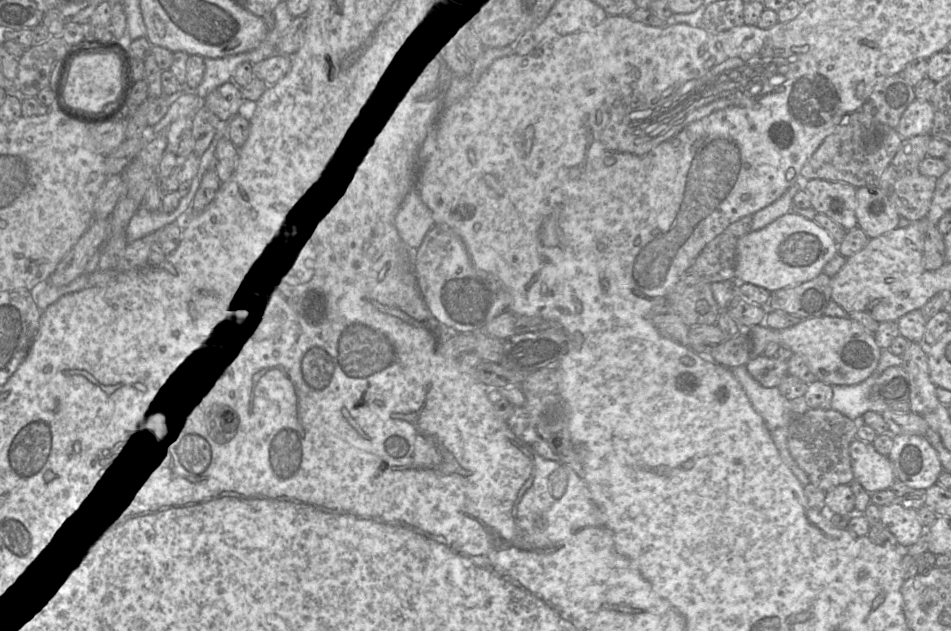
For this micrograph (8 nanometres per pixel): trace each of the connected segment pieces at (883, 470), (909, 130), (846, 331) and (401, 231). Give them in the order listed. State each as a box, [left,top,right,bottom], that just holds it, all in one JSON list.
[[849,437,896,493],[895,99,934,139],[746,315,882,385],[395,186,434,251]]

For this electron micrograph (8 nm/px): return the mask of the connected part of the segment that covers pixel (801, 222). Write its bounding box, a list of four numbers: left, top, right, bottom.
[735,213,838,292]

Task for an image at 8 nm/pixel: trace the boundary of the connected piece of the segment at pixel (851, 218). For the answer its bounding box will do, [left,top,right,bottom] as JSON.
[804,179,857,231]

